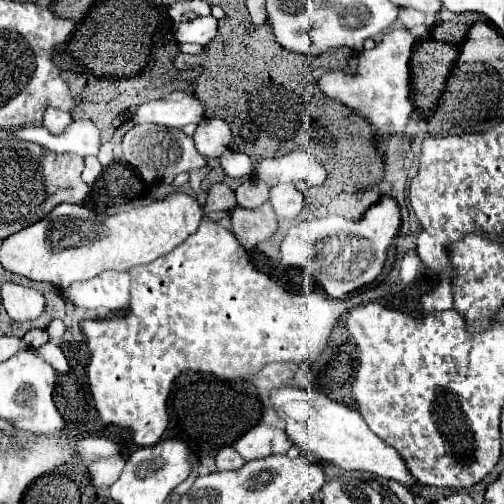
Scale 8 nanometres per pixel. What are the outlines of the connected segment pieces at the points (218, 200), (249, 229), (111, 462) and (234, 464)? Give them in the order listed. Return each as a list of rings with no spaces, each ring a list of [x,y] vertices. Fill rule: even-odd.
[[[215,184],[211,186],[211,190],[207,192],[207,204],[203,206],[205,210],[205,218],[209,212],[229,212],[237,206],[237,198],[235,192],[227,186],[227,184]]]
[[[237,208],[231,212],[233,218],[233,234],[243,242],[247,250],[257,246],[259,242],[271,238],[277,232],[275,210],[271,208]]]
[[[107,456],[107,458],[93,460],[89,466],[89,472],[93,470],[93,480],[97,486],[101,486],[101,484],[111,486],[115,482],[115,478],[119,478],[123,466],[125,466],[125,460],[121,456]]]
[[[233,446],[221,448],[219,454],[215,456],[215,462],[217,462],[219,470],[239,470],[245,464],[245,460],[235,452]]]

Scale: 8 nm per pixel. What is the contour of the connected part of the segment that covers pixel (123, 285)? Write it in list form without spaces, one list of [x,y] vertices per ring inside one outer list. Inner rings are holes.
[[[103,272],[91,280],[73,282],[65,288],[65,294],[75,308],[105,308],[111,312],[125,310],[129,306],[129,274]]]

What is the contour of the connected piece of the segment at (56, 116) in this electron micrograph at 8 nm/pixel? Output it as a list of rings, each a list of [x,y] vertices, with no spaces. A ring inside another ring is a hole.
[[[47,108],[45,110],[45,118],[43,118],[43,126],[51,132],[51,134],[61,134],[69,124],[73,122],[69,112],[57,110],[57,108]]]

